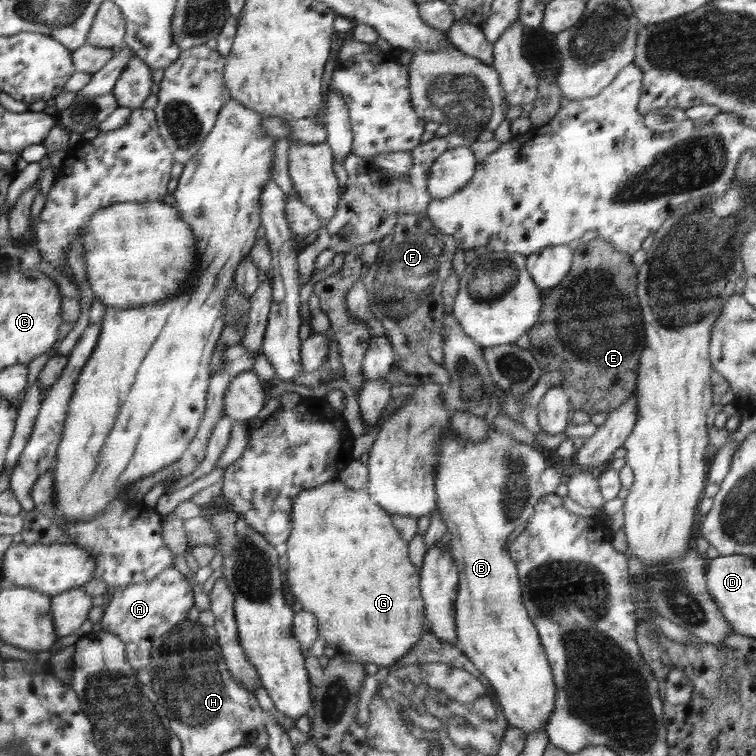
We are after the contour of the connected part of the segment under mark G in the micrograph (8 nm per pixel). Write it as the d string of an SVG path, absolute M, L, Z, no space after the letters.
M338 480L326 482L317 488L300 491L298 498L294 499L294 505L292 505L292 524L292 532L285 542L288 558L286 578L290 586L290 592L302 604L302 608L315 615L319 636L322 636L325 642L334 647L336 655L344 657L346 660L364 664L376 663L379 667L395 666L418 643L422 630L429 630L429 627L425 624L424 602L420 598L422 596L420 594L420 572L410 562L408 558L408 542L402 540L402 536L396 532L392 517L371 498L368 491L364 489L359 491L352 490Z

